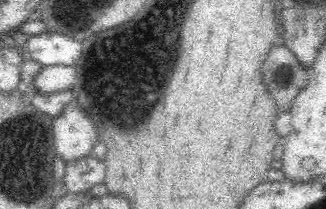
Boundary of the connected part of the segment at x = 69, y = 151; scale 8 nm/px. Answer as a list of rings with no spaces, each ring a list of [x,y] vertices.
[[[77,102],[67,104],[53,120],[53,136],[57,156],[65,163],[90,156],[97,144],[97,132]]]

